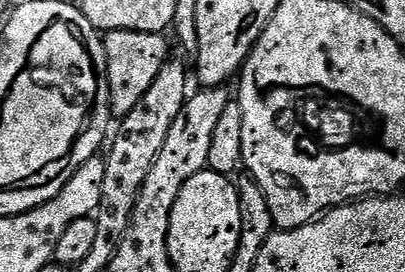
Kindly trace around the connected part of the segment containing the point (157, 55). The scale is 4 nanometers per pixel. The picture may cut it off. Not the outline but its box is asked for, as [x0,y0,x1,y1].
[104,30,171,120]

